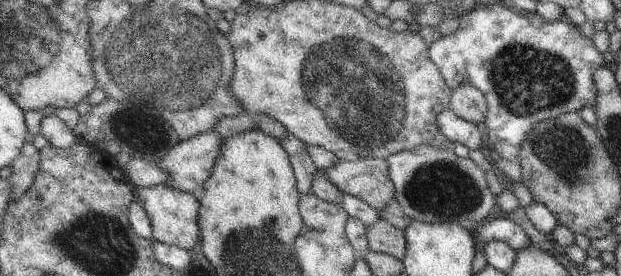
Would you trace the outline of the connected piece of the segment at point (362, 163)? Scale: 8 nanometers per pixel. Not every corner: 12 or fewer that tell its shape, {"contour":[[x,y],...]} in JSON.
{"contour":[[337,159],[340,191],[383,210],[396,198],[386,159]]}

